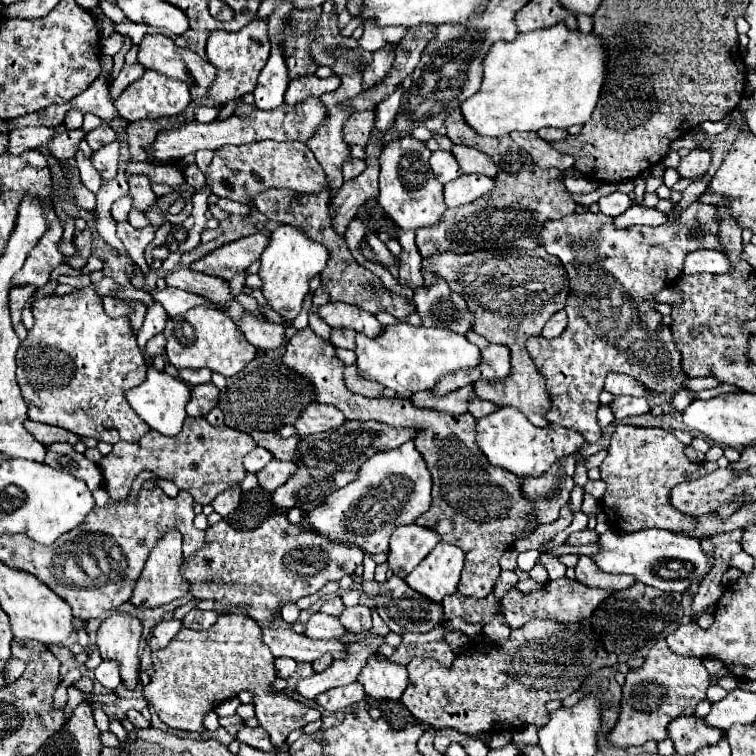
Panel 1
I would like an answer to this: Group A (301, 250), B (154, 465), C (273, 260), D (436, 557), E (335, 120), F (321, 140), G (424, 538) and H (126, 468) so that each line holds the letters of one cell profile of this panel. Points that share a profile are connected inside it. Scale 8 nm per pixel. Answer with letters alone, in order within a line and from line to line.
A C
B H
D
E F
G

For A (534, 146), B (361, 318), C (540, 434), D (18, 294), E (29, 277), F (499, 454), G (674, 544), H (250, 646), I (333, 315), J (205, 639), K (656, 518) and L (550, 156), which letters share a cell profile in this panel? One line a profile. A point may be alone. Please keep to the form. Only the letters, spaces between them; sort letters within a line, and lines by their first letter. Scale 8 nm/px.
A L
B I
C F
D
E
G
H J
K

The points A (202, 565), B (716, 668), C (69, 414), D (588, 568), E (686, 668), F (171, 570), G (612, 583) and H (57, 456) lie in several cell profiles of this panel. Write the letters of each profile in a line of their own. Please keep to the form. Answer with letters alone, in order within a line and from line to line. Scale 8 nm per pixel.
A
B
C
D G
E
F
H

